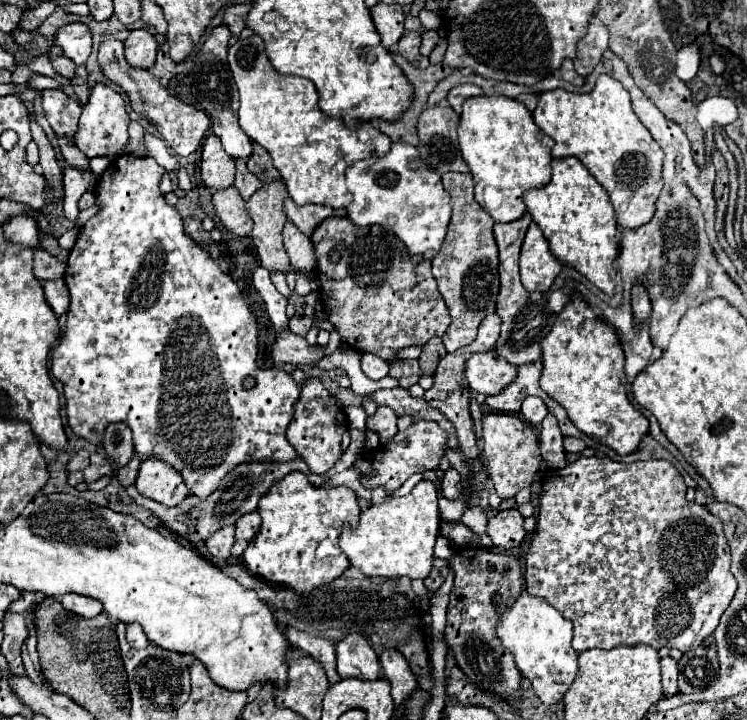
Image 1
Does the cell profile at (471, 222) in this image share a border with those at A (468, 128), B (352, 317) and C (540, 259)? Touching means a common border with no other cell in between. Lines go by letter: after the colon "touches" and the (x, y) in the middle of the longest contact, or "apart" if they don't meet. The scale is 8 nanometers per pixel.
A: touches (476, 200)
B: touches (442, 298)
C: apart

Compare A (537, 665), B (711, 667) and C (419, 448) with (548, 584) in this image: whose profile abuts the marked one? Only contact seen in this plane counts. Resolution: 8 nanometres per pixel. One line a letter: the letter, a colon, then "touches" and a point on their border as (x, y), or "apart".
A: touches (558, 612)
B: touches (699, 644)
C: apart

